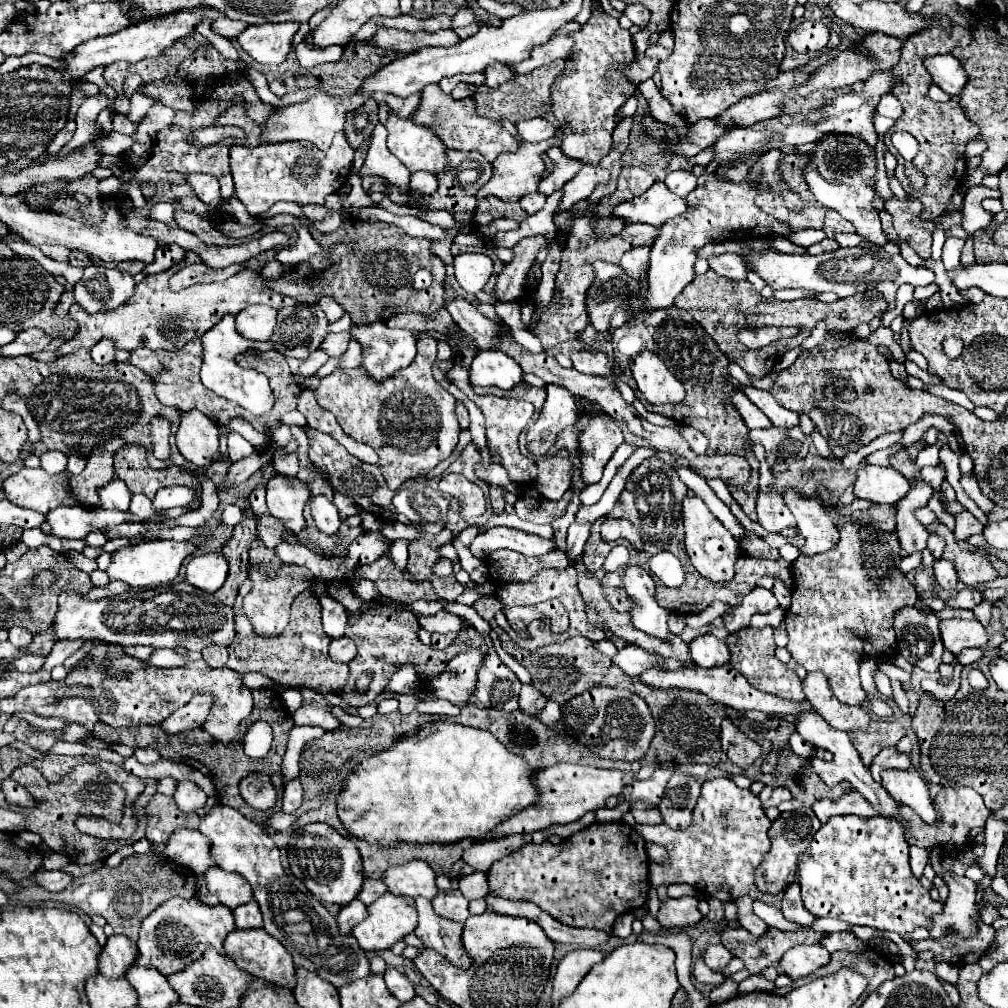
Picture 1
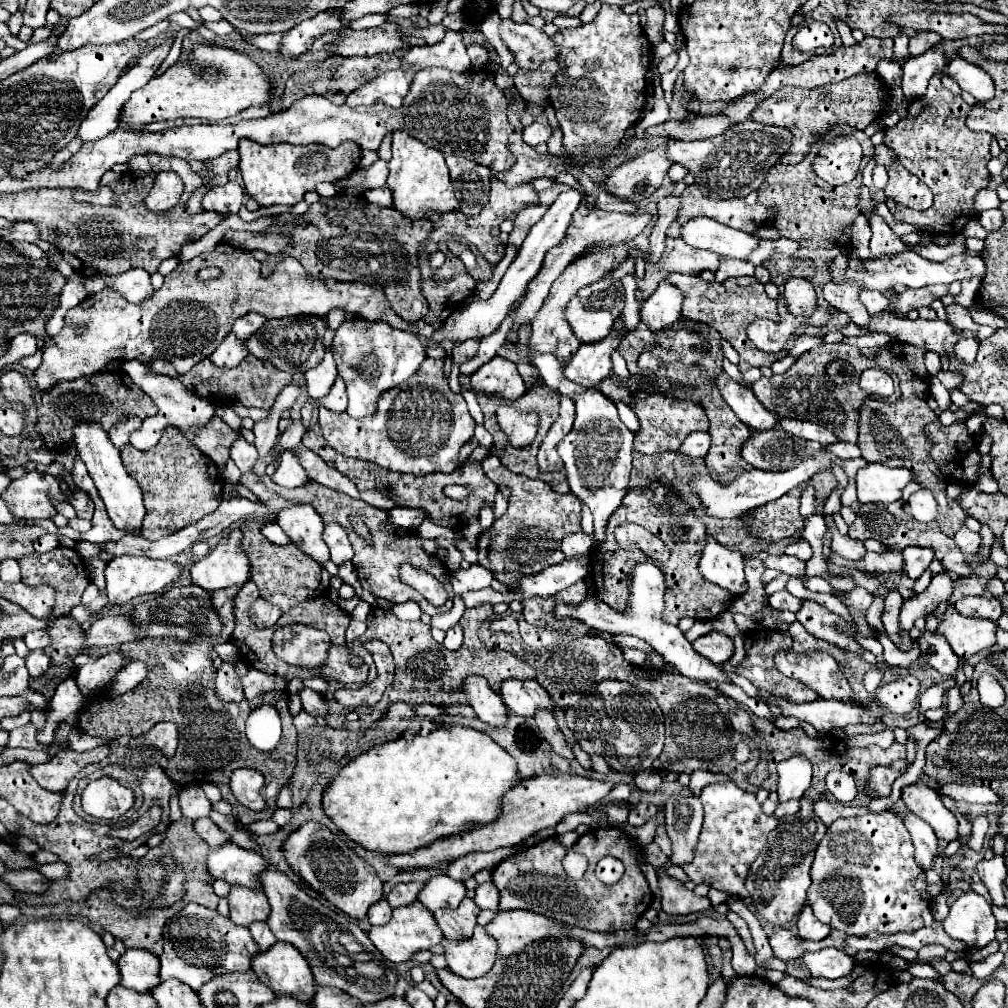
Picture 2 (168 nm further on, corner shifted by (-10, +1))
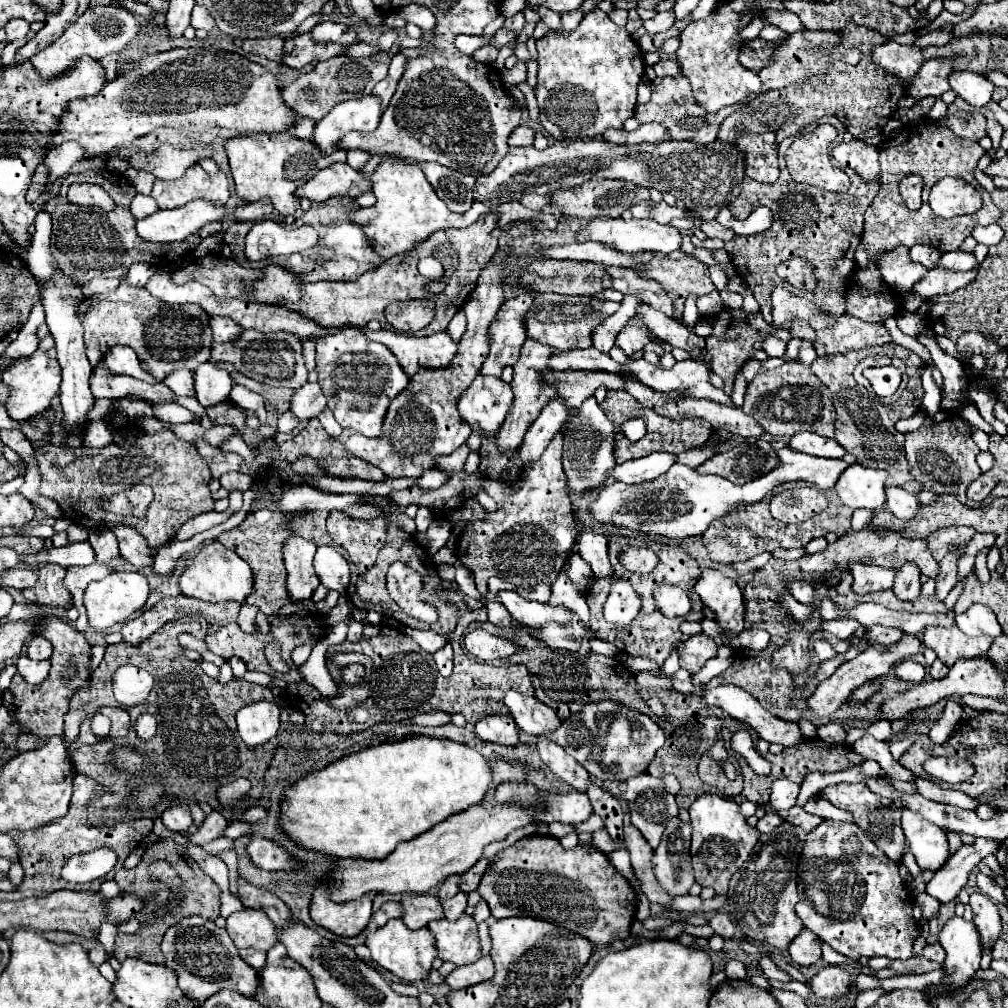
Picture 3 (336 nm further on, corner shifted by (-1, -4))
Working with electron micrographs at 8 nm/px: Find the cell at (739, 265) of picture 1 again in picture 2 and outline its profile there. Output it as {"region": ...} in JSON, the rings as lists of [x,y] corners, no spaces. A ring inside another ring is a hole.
{"region":[[[669,239],[663,257],[655,265],[647,261],[645,251],[641,253],[641,257],[647,263],[647,273],[643,279],[637,279],[637,283],[639,283],[639,287],[645,287],[645,291],[649,291],[649,295],[655,291],[657,283],[661,279],[665,279],[669,273],[687,273],[687,275],[691,273],[693,275],[693,273],[701,273],[705,269],[717,271],[719,261],[721,261],[721,257],[717,253],[691,249],[689,245],[685,245],[683,239]]]}

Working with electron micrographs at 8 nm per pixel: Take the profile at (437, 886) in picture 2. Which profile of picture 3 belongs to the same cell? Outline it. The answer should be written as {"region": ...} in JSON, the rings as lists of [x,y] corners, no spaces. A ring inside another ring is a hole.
{"region":[[[458,892],[454,898],[448,898],[448,900],[442,902],[446,920],[458,920],[458,918],[464,914],[464,910],[466,910],[466,906],[468,906],[466,898],[468,898],[466,892]]]}

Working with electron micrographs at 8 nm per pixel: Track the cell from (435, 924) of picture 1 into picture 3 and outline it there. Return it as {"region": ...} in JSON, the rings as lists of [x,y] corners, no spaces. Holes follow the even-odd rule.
{"region":[[[484,956],[484,958],[480,958],[480,960],[474,962],[474,964],[456,968],[452,974],[446,976],[446,984],[448,984],[452,990],[462,990],[462,988],[480,984],[480,982],[486,982],[486,980],[490,980],[492,976],[494,976],[494,962],[492,962],[490,956]]]}

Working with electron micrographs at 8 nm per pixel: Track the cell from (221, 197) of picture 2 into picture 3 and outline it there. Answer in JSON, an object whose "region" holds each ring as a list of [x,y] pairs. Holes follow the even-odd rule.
{"region":[[[194,200],[186,206],[172,210],[158,210],[152,216],[138,220],[136,230],[144,240],[150,242],[176,242],[184,240],[188,234],[194,234],[208,222],[222,220],[226,214],[224,208],[216,208],[206,200]]]}

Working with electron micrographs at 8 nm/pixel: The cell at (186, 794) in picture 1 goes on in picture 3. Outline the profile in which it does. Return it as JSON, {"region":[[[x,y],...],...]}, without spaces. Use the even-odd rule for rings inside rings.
{"region":[[[176,806],[176,808],[166,808],[164,810],[164,826],[174,830],[174,832],[186,832],[192,824],[192,816],[186,806]]]}

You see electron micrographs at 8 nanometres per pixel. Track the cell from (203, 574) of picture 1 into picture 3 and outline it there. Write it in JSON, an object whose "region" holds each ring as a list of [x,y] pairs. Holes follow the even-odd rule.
{"region":[[[210,542],[202,546],[198,554],[192,556],[192,564],[180,576],[180,590],[184,596],[206,600],[212,604],[218,602],[238,602],[244,604],[246,598],[252,594],[252,570],[250,566],[234,552],[224,548],[220,542]]]}

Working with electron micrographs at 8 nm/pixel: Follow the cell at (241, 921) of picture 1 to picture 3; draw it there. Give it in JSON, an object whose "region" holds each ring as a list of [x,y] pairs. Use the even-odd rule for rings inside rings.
{"region":[[[242,950],[242,952],[240,952],[240,958],[242,958],[246,964],[250,964],[254,970],[262,970],[264,964],[266,964],[266,954],[262,954],[262,952]]]}

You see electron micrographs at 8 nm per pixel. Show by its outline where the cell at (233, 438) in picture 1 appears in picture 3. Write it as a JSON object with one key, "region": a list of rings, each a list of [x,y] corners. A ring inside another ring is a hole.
{"region":[[[230,472],[230,474],[224,474],[220,478],[220,484],[222,488],[226,488],[228,492],[234,492],[234,490],[248,490],[250,484],[252,484],[252,478],[246,476],[246,474],[240,474],[240,472]]]}

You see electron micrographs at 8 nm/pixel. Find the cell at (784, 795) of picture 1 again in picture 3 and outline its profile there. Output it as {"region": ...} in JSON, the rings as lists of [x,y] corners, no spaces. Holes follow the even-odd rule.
{"region":[[[780,778],[772,784],[772,796],[770,796],[770,804],[774,810],[788,810],[796,804],[800,792],[800,784],[790,782],[786,778]]]}

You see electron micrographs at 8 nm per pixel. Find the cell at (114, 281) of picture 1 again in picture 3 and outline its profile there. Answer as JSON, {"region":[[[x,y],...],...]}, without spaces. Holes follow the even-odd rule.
{"region":[[[132,264],[126,280],[134,286],[146,286],[146,282],[150,280],[150,276],[154,272],[156,272],[156,266],[152,266],[152,264]]]}

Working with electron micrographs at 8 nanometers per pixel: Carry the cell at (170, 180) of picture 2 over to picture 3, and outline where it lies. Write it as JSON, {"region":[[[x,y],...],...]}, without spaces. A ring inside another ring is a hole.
{"region":[[[192,164],[192,168],[188,168],[178,180],[156,178],[150,196],[158,202],[162,210],[172,210],[198,198],[208,200],[216,206],[224,206],[230,198],[230,192],[228,178],[222,170],[216,174],[208,174],[200,164]]]}

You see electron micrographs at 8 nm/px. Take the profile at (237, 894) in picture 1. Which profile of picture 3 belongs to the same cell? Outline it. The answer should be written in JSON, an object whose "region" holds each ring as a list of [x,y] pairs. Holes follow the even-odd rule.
{"region":[[[240,910],[226,918],[226,930],[236,948],[254,948],[268,952],[276,942],[276,926],[262,910]]]}

